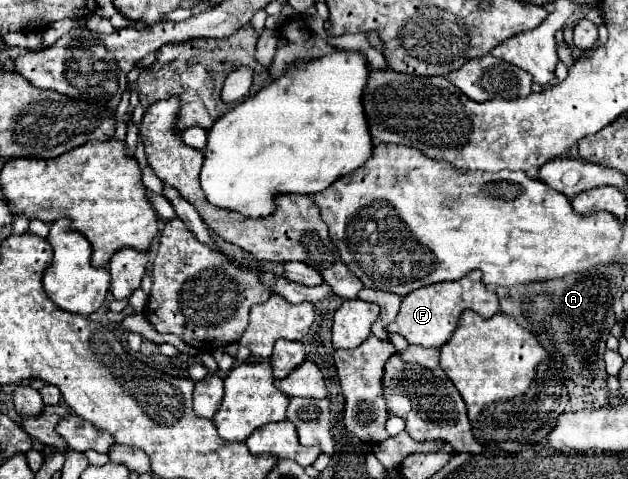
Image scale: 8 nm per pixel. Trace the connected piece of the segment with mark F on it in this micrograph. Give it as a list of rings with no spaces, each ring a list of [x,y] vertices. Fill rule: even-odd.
[[[481,272],[467,274],[457,282],[441,282],[437,286],[425,286],[421,290],[415,290],[413,294],[407,294],[403,298],[395,322],[387,326],[387,332],[397,332],[405,336],[409,344],[417,344],[425,348],[441,348],[443,344],[449,342],[465,310],[473,310],[483,318],[491,318],[499,312],[497,294],[483,284]]]

